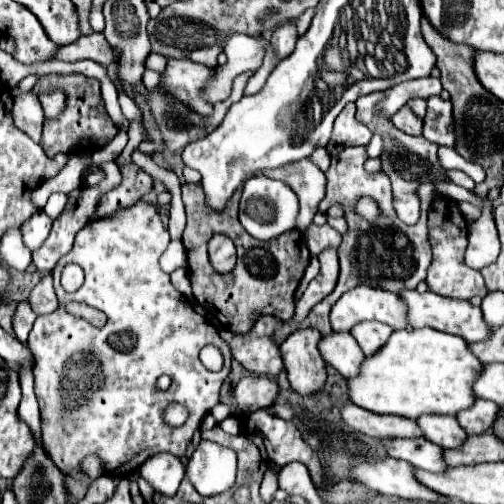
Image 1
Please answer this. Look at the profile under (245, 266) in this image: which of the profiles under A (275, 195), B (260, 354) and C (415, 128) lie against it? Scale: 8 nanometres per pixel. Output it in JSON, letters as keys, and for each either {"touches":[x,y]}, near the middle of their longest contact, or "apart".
{"A":{"touches":[247,231]},"B":{"touches":[252,324]},"C":"apart"}

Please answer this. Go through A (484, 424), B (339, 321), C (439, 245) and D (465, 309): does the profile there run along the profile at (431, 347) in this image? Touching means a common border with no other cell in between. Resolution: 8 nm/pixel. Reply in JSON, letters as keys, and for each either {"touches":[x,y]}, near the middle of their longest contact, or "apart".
{"A":{"touches":[467,408]},"B":{"touches":[401,329]},"C":"apart","D":{"touches":[441,331]}}

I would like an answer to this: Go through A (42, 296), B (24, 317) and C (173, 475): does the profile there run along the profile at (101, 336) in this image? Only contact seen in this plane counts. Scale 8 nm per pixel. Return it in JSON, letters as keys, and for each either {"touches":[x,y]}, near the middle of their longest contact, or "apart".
{"A":{"touches":[55,295]},"B":{"touches":[30,329]},"C":{"touches":[158,453]}}

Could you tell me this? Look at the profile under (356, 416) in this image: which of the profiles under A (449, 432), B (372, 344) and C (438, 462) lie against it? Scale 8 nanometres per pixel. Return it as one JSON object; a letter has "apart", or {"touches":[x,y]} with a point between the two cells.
{"A":{"touches":[419,428]},"B":"apart","C":{"touches":[402,437]}}

